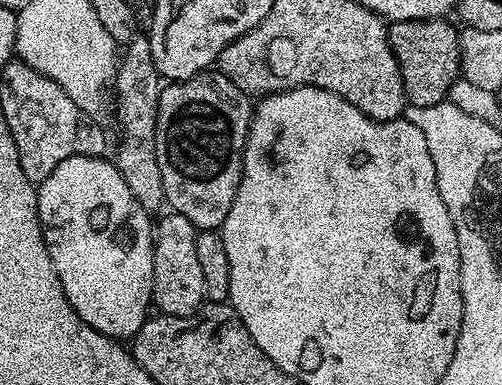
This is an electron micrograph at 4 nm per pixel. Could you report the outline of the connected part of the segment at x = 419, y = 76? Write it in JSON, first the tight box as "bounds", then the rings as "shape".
{"bounds":[388,19,461,107],"shape":[[[437,19],[434,21],[393,21],[388,25],[388,42],[392,48],[392,54],[394,59],[398,63],[400,68],[400,74],[402,75],[402,83],[404,84],[404,95],[408,105],[414,107],[434,107],[438,103],[442,103],[447,98],[450,87],[458,80],[461,76],[460,72],[460,34],[457,26],[451,25],[451,20],[448,19]]]}

